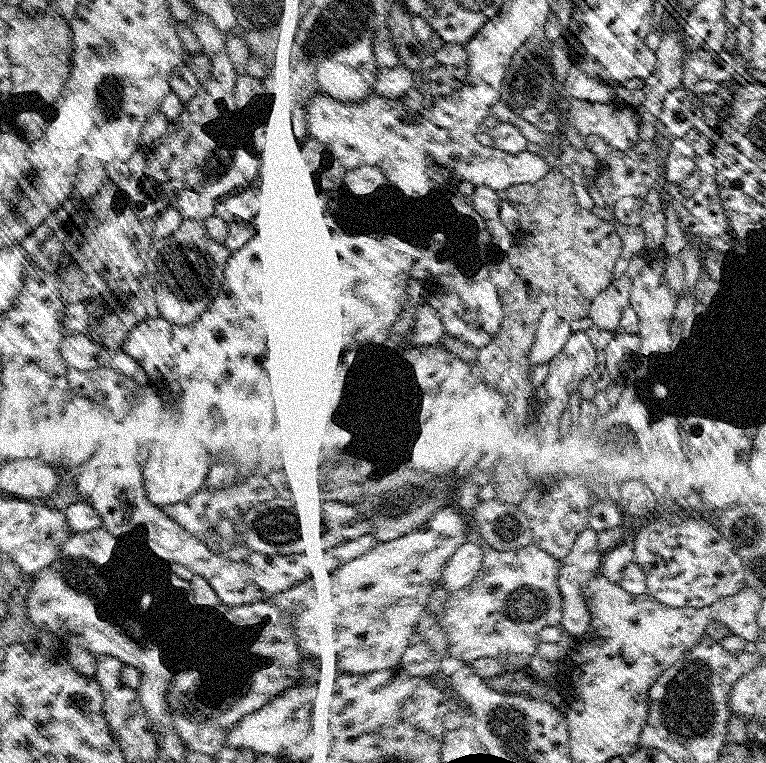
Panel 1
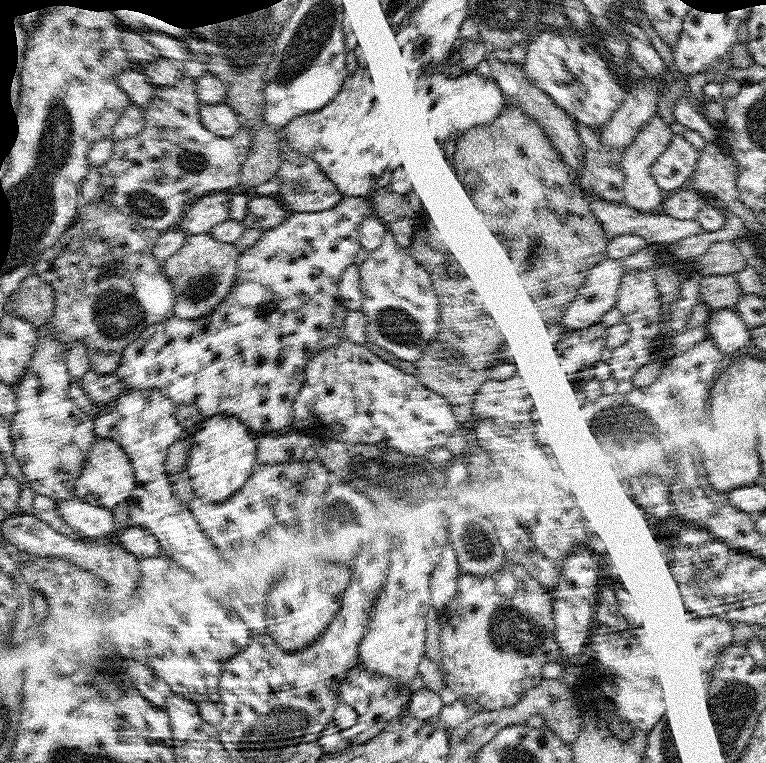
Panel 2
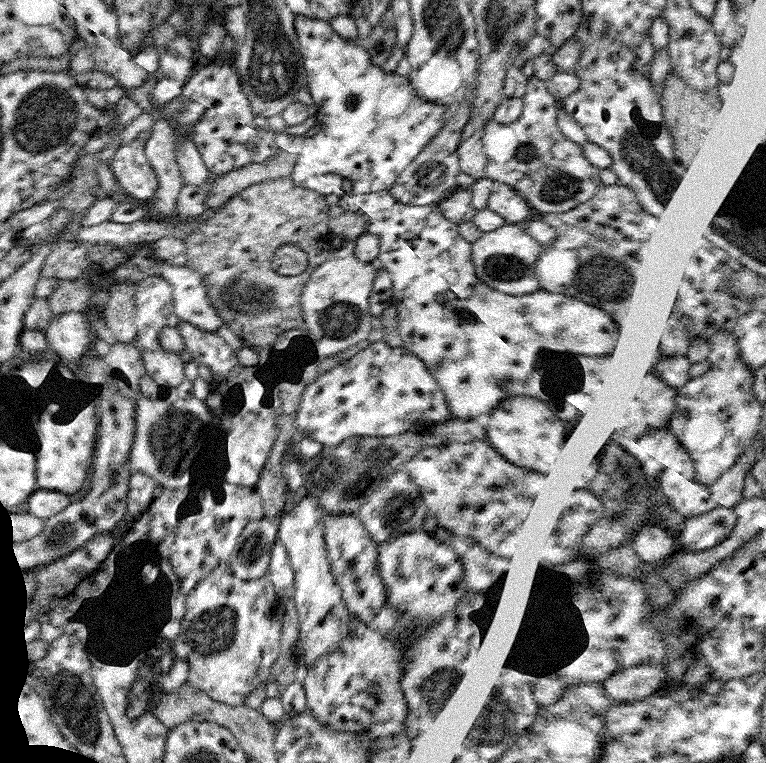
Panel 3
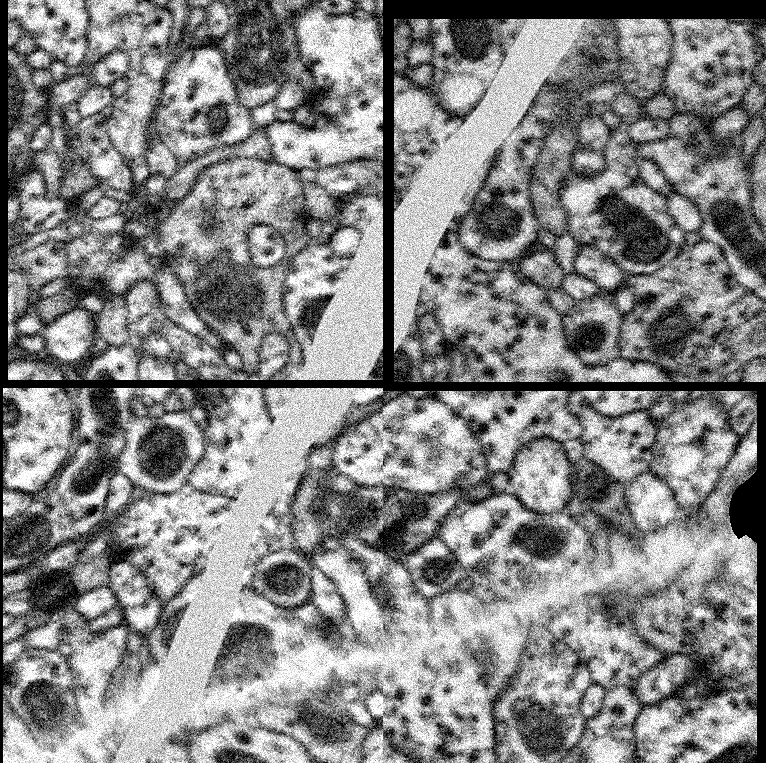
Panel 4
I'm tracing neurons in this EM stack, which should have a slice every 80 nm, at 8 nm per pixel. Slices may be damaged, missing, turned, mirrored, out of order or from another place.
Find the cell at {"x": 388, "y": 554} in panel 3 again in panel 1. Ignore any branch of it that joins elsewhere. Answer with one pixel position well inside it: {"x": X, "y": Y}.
{"x": 113, "y": 482}

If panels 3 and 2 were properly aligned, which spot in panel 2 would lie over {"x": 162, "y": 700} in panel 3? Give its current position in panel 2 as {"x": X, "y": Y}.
{"x": 583, "y": 710}

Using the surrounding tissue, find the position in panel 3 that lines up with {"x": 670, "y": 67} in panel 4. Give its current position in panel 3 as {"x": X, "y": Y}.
{"x": 579, "y": 19}

